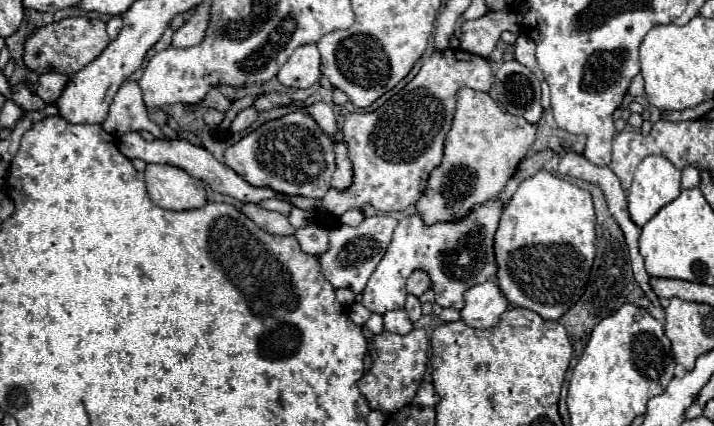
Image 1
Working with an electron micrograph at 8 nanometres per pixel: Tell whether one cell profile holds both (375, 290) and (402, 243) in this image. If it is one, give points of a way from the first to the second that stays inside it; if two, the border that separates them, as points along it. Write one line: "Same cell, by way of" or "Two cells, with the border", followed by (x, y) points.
Same cell, by way of (390, 264)

